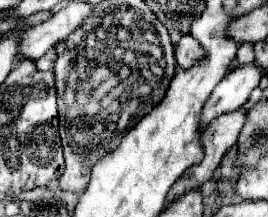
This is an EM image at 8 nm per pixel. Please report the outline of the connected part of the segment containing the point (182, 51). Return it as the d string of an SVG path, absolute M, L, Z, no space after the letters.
M183 34L181 40L175 46L177 64L187 68L187 64L191 64L191 60L199 60L199 56L203 56L203 50L199 48L199 42L193 40L189 34Z

